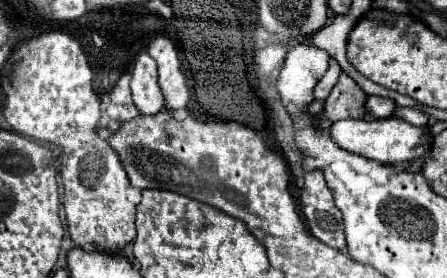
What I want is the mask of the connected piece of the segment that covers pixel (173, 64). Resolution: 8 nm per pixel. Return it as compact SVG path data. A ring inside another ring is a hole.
M157 36L147 52L159 66L159 86L165 96L165 106L169 110L185 108L189 102L186 76L181 70L177 49L169 38Z

